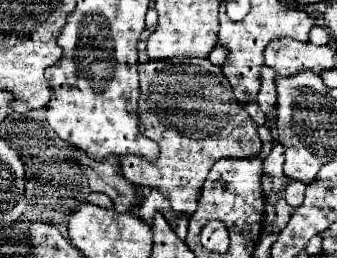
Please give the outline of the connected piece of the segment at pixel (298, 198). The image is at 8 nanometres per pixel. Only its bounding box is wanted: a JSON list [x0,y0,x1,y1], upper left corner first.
[286,181,306,207]

